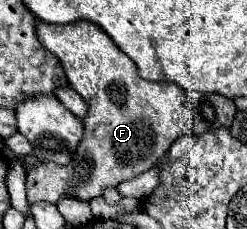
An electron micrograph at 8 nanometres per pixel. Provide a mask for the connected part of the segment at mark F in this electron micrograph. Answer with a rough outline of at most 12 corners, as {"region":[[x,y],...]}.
{"region":[[90,20],[42,46],[88,102],[70,166],[28,172],[28,206],[88,202],[192,126],[186,90],[144,80]]}

